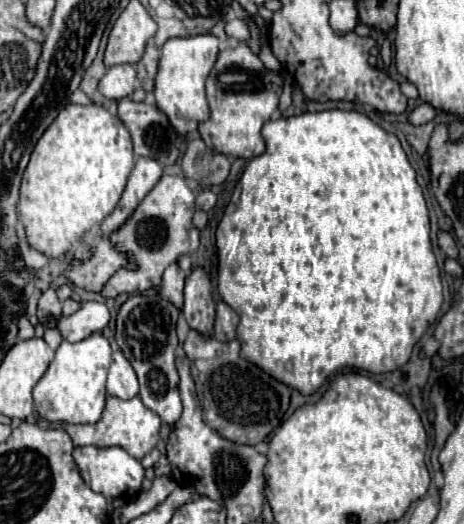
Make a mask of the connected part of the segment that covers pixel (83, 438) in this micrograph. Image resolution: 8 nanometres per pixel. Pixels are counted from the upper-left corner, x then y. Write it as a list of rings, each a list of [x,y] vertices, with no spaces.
[[[107,397],[103,417],[93,425],[69,425],[69,423],[51,423],[43,417],[37,419],[37,425],[43,429],[63,429],[71,435],[71,441],[75,447],[83,445],[95,445],[95,447],[123,447],[131,457],[143,459],[159,441],[159,429],[161,419],[151,409],[147,409],[141,401],[141,397],[133,399],[119,399],[119,397]]]

